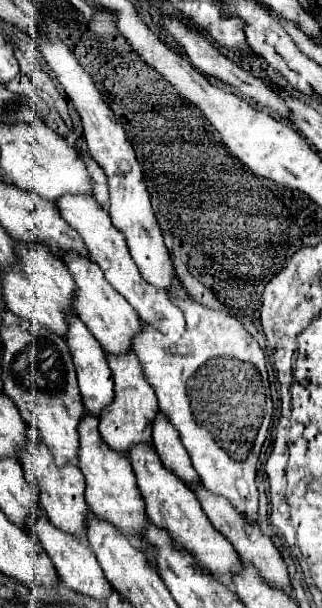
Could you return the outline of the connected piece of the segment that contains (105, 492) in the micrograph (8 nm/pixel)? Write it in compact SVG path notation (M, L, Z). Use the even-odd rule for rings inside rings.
M85 412L79 422L79 464L77 466L85 476L87 506L89 510L93 510L93 514L99 514L101 518L113 522L119 528L119 532L141 538L139 530L147 522L147 514L145 514L145 502L137 490L135 476L131 472L129 458L115 454L115 450L111 450L103 442L103 438L99 438L97 426L99 426L99 418L95 418L95 414Z

